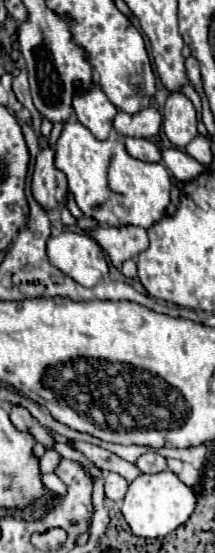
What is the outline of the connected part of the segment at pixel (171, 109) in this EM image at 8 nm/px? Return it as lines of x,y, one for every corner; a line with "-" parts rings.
180,91
170,93
164,105
162,129
166,137
172,141
172,145
184,149
198,135
196,125
198,125
198,117
192,101

